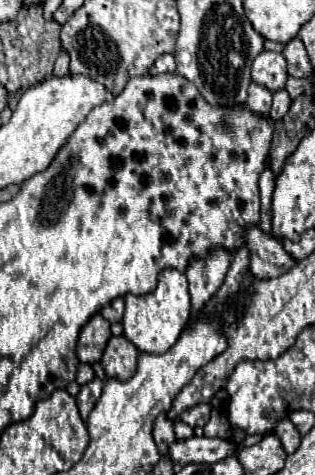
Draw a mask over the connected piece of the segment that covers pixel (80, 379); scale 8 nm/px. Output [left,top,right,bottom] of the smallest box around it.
[77,363,95,385]

